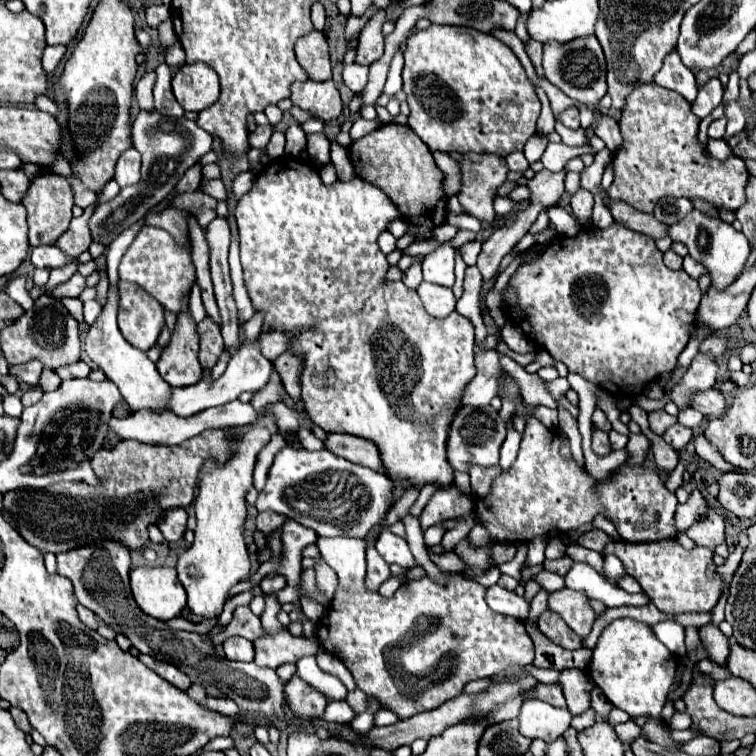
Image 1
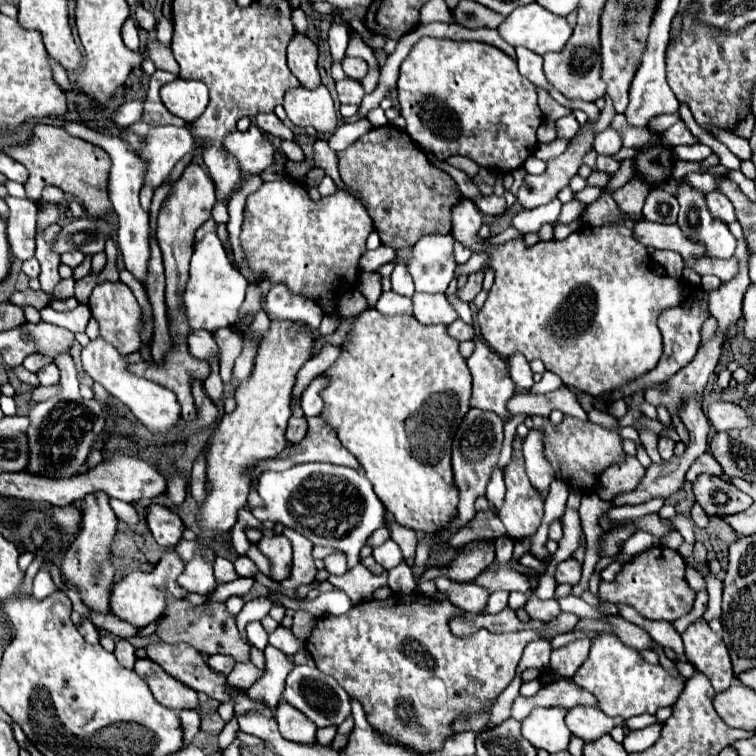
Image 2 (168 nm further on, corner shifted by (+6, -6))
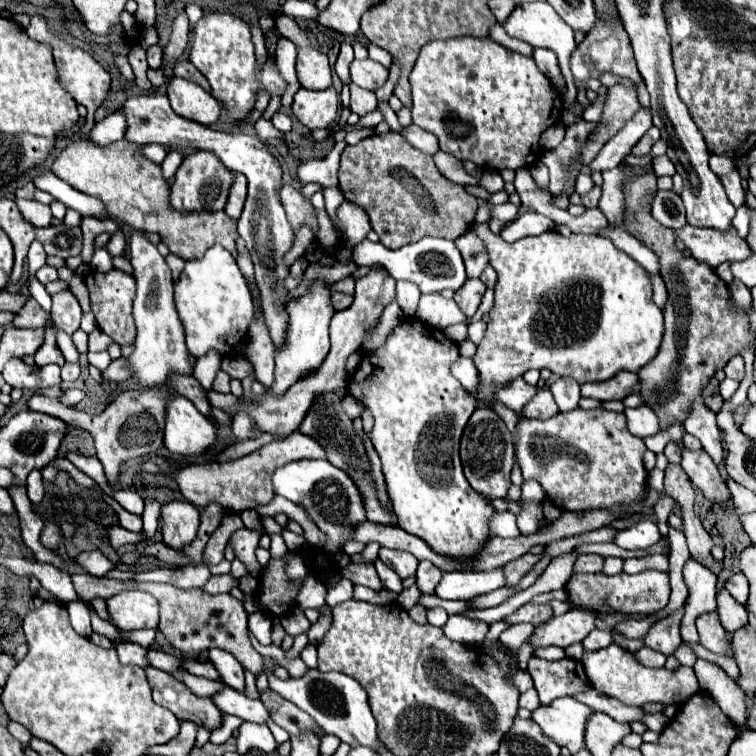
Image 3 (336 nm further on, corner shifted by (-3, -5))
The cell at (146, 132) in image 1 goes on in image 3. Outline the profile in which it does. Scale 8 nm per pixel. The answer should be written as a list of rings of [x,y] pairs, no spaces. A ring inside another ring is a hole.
[[[55,223],[45,229],[32,226],[35,229],[35,237],[43,243],[47,255],[57,255],[57,257],[67,259],[67,257],[81,253],[81,249],[83,249],[81,227],[67,227],[63,223]]]

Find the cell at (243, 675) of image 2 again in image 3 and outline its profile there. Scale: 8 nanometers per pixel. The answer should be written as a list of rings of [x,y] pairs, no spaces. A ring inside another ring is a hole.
[[[187,671],[181,673],[181,679],[195,695],[201,695],[201,697],[213,697],[215,693],[225,689],[225,683],[221,683],[221,681],[211,681],[211,679],[205,679],[205,677],[197,677],[197,675],[191,675]]]

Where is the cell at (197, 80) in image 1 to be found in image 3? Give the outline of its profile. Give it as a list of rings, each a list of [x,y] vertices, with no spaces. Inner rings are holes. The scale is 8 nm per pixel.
[[[171,77],[167,83],[167,97],[171,107],[185,119],[197,121],[201,125],[211,125],[217,121],[221,107],[201,85],[193,85],[193,81]]]

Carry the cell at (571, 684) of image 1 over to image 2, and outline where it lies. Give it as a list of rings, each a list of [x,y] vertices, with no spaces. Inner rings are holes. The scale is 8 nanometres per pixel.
[[[586,706],[570,708],[566,714],[566,726],[570,732],[584,742],[594,742],[604,734],[610,734],[614,726],[622,726],[624,718],[610,718],[602,710],[592,710]]]

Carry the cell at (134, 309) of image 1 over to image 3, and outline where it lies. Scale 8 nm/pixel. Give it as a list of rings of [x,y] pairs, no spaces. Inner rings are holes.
[[[113,269],[109,273],[99,273],[99,271],[91,271],[85,277],[89,295],[91,295],[91,311],[95,313],[95,319],[99,323],[99,329],[103,333],[107,333],[115,343],[119,345],[129,345],[135,343],[137,337],[137,329],[135,329],[135,321],[133,321],[133,299],[135,299],[135,281],[131,275]]]

